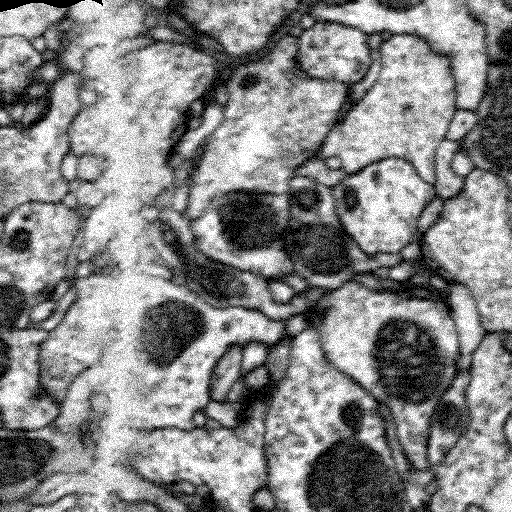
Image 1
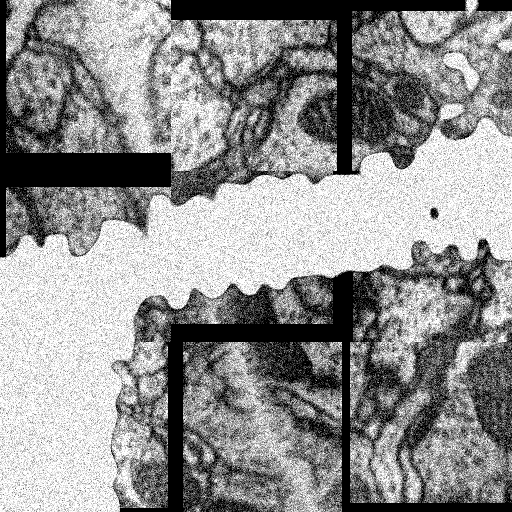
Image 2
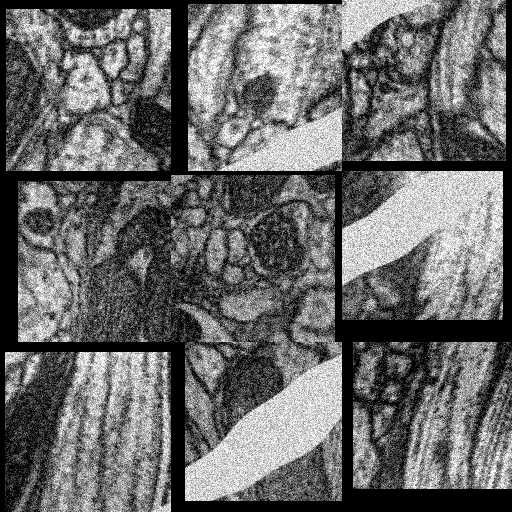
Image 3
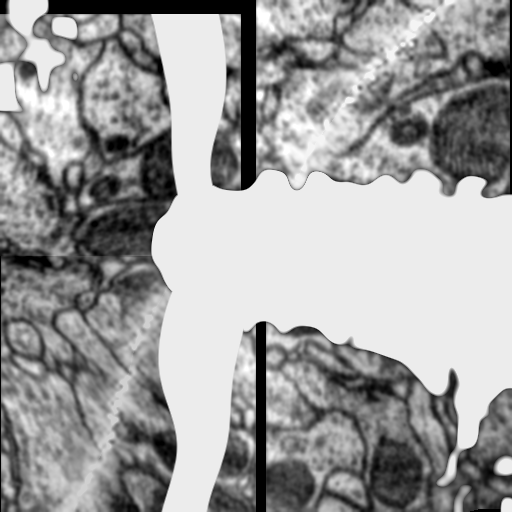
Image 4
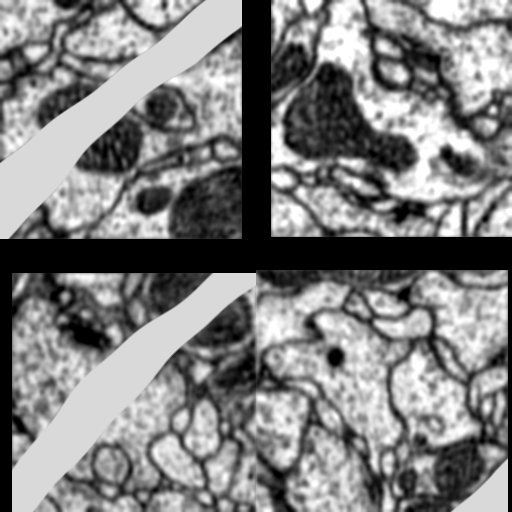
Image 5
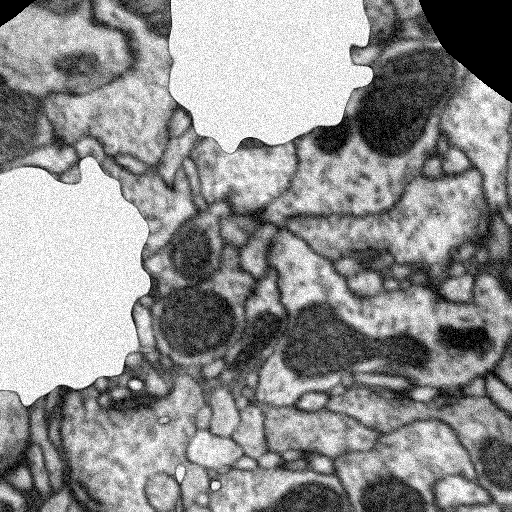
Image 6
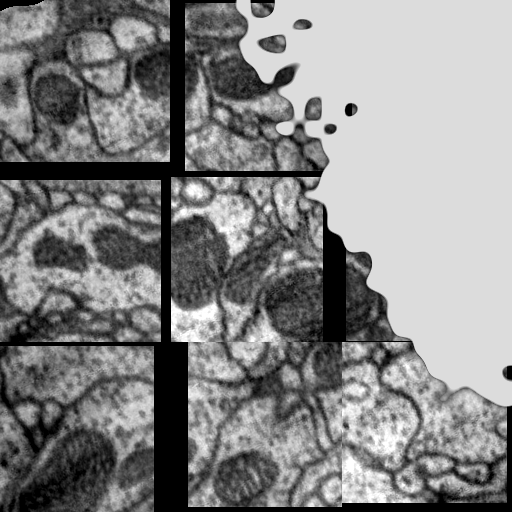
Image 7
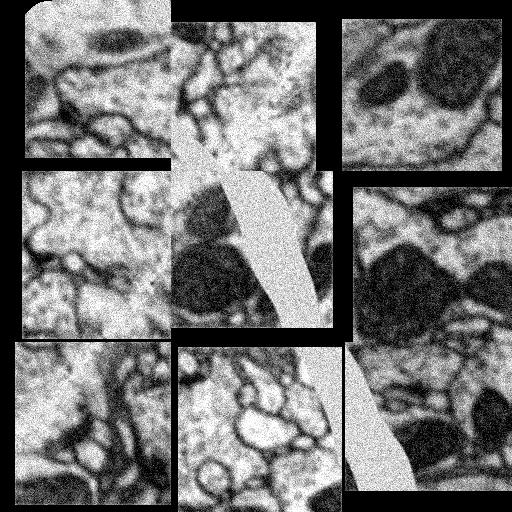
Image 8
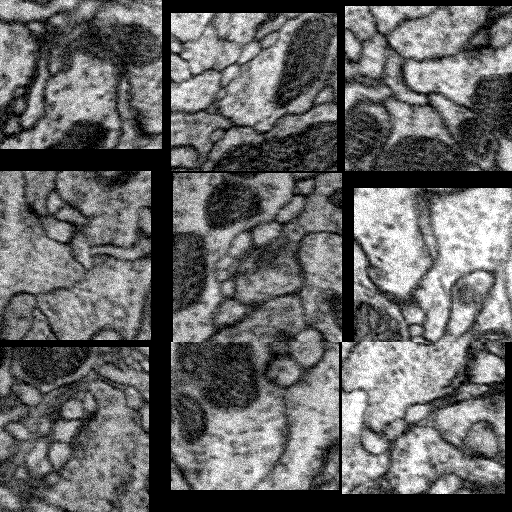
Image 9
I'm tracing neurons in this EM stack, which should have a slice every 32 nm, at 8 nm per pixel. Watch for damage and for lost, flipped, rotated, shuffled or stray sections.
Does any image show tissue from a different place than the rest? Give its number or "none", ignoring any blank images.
3

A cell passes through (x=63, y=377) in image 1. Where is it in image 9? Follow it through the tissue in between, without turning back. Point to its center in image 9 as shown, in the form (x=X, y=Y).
(x=269, y=325)

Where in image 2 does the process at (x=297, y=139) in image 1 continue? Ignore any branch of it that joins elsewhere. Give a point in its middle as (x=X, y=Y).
(x=86, y=212)

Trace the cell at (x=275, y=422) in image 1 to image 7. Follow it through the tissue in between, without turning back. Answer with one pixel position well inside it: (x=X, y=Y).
(x=112, y=446)

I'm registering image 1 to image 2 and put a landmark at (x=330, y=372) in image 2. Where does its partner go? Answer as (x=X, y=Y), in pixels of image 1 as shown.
(x=160, y=390)

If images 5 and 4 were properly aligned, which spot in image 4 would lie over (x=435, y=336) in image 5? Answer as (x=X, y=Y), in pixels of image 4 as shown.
(x=124, y=29)

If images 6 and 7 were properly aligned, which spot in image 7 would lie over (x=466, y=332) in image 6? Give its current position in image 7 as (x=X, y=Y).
(x=58, y=260)

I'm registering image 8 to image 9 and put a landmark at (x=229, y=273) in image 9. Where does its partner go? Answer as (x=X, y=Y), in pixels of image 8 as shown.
(x=446, y=338)

